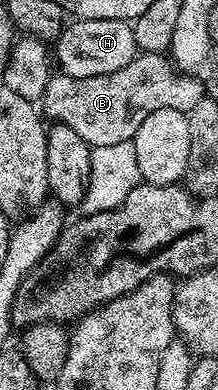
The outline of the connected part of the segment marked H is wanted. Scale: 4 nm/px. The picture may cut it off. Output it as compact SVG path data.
M77 19L66 26L65 32L56 41L55 50L56 66L58 63L61 66L58 68L73 79L115 73L115 69L123 69L123 65L139 54L133 23L128 19Z

